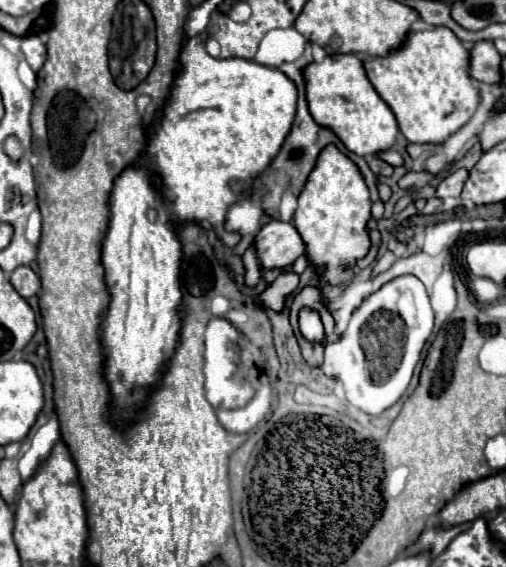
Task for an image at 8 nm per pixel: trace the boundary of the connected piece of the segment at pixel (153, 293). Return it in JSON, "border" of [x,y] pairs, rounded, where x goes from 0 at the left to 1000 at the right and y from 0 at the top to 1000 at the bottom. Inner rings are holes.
{"border":[[[391,58],[368,72],[356,97],[356,125],[348,129],[324,196],[292,238],[292,259],[277,287],[269,295],[249,295],[225,319],[225,337],[217,347],[217,397],[202,429],[202,464],[221,527],[202,570],[202,605],[209,623],[206,658],[221,690],[229,743],[261,739],[273,711],[285,707],[292,683],[308,679],[316,654],[324,651],[332,630],[340,630],[352,605],[360,570],[360,517],[352,499],[360,432],[340,397],[364,397],[375,390],[431,397],[435,422],[451,436],[462,436],[474,425],[474,411],[447,407],[443,393],[451,369],[470,358],[470,347],[455,340],[451,323],[462,312],[502,319],[534,291],[573,235],[585,203],[585,178],[589,157],[573,146],[565,129],[470,101],[423,104],[407,93],[403,58]],[[304,305],[320,312],[320,333],[300,326]],[[296,365],[312,372],[304,390],[292,386]]]}

